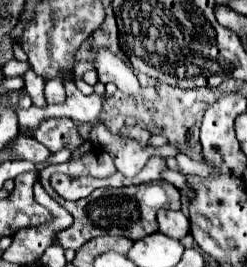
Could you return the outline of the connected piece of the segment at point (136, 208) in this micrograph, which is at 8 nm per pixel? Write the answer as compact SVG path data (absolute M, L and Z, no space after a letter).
M165 181L97 191L81 201L65 201L59 197L57 203L61 203L75 219L75 223L69 229L57 233L57 243L63 249L73 249L73 251L81 249L89 239L99 235L121 235L131 241L139 241L141 237L157 231L155 215L159 209L181 209L179 189Z

